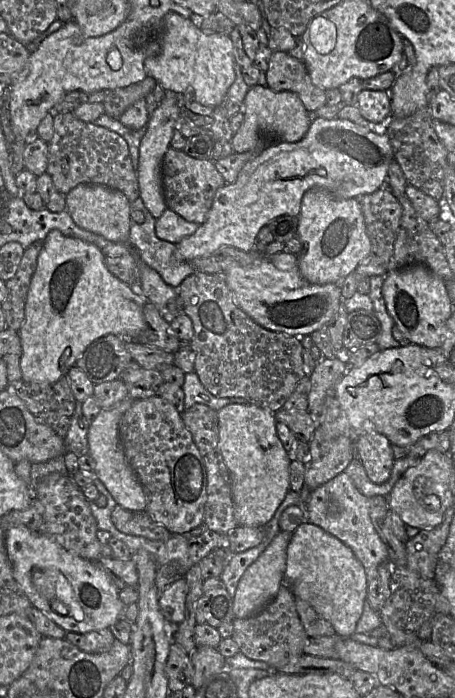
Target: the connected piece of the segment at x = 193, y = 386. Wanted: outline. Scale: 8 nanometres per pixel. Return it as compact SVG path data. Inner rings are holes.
M194 372L185 374L184 383L181 388L184 392L183 405L185 409L194 404L203 404L218 411L226 405L248 403L242 398L221 398L212 395L205 389L197 374Z

